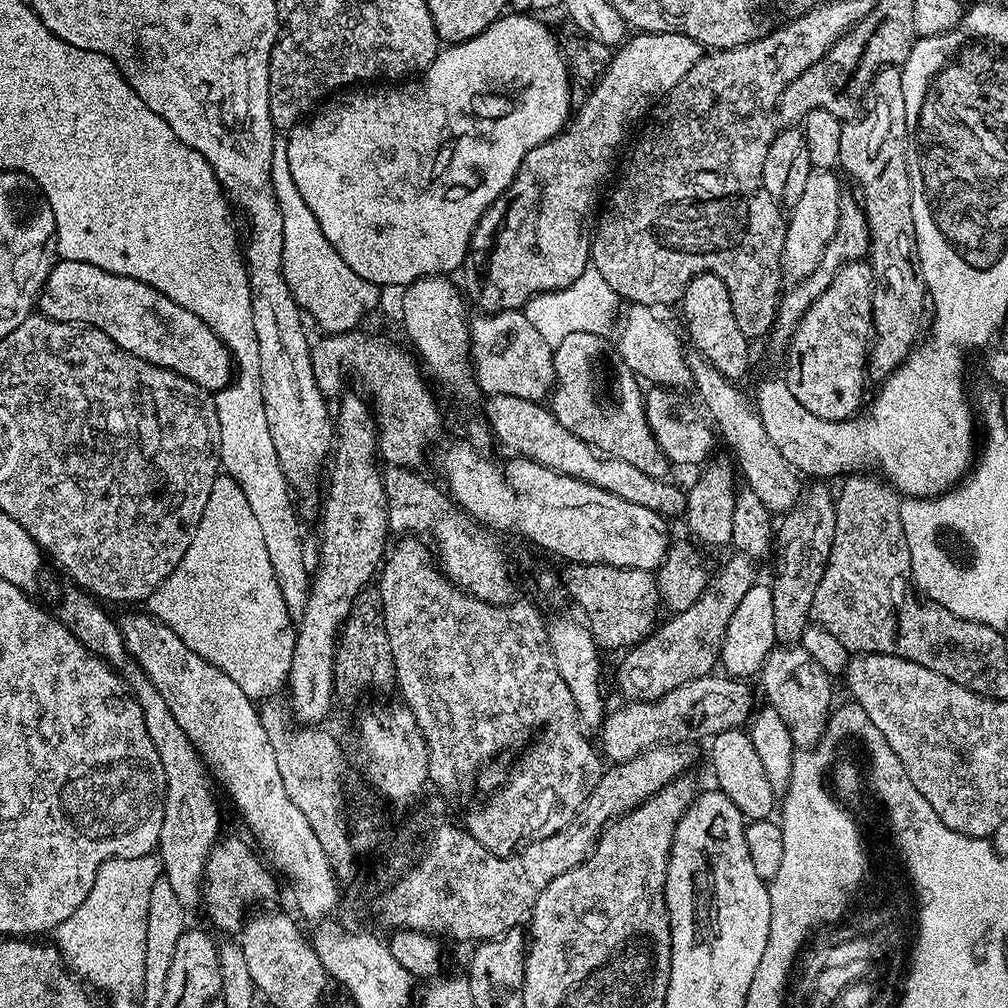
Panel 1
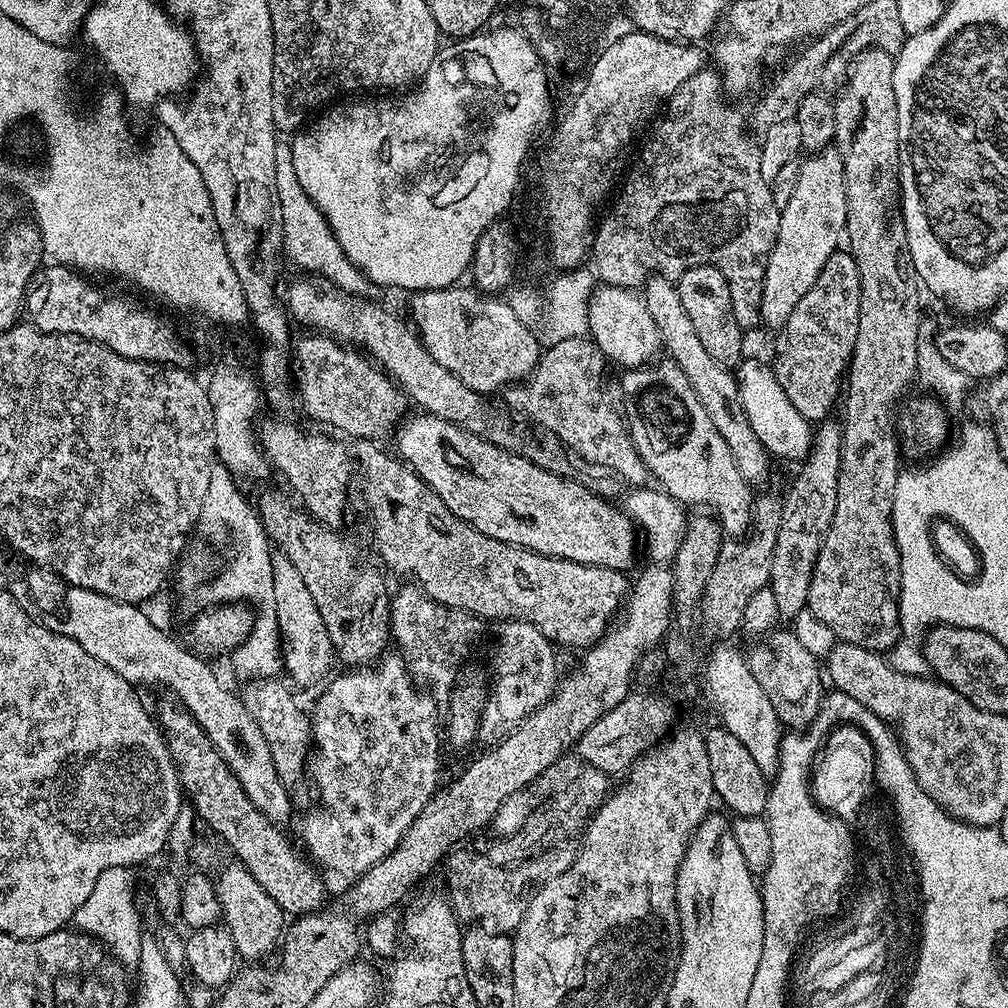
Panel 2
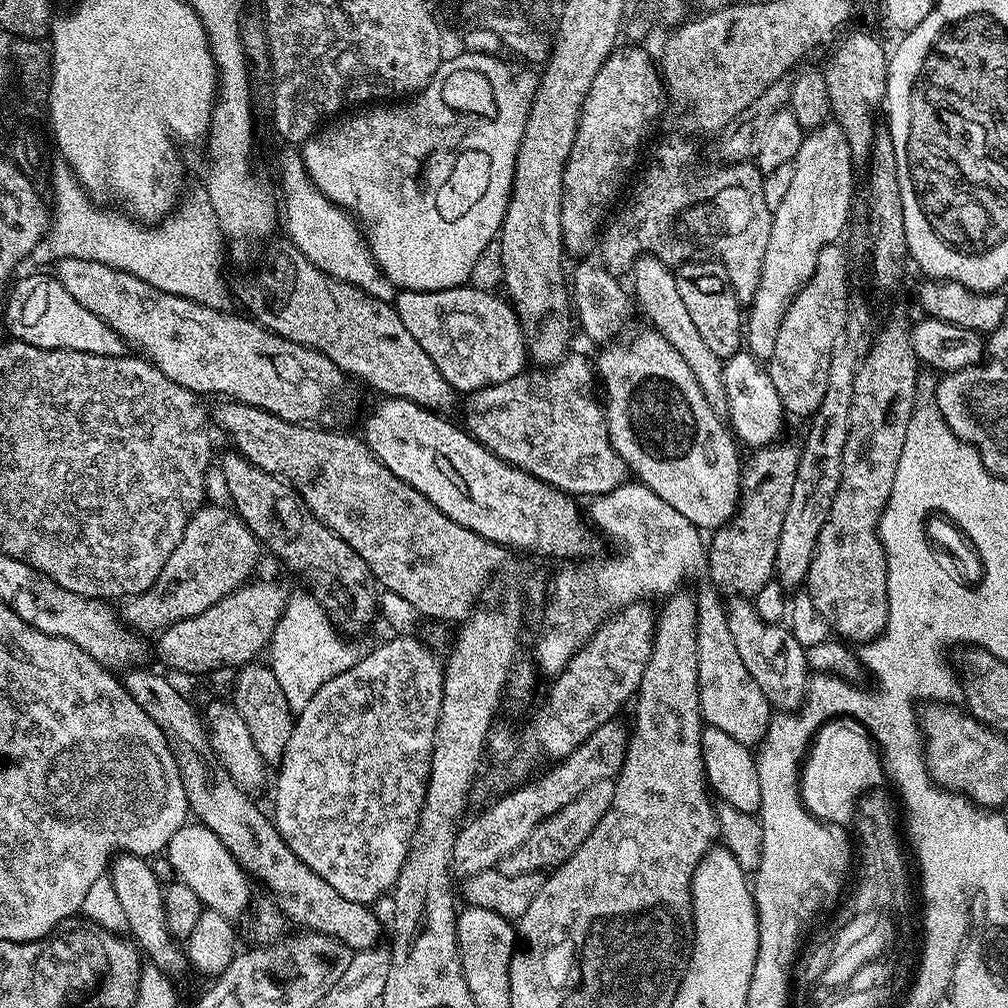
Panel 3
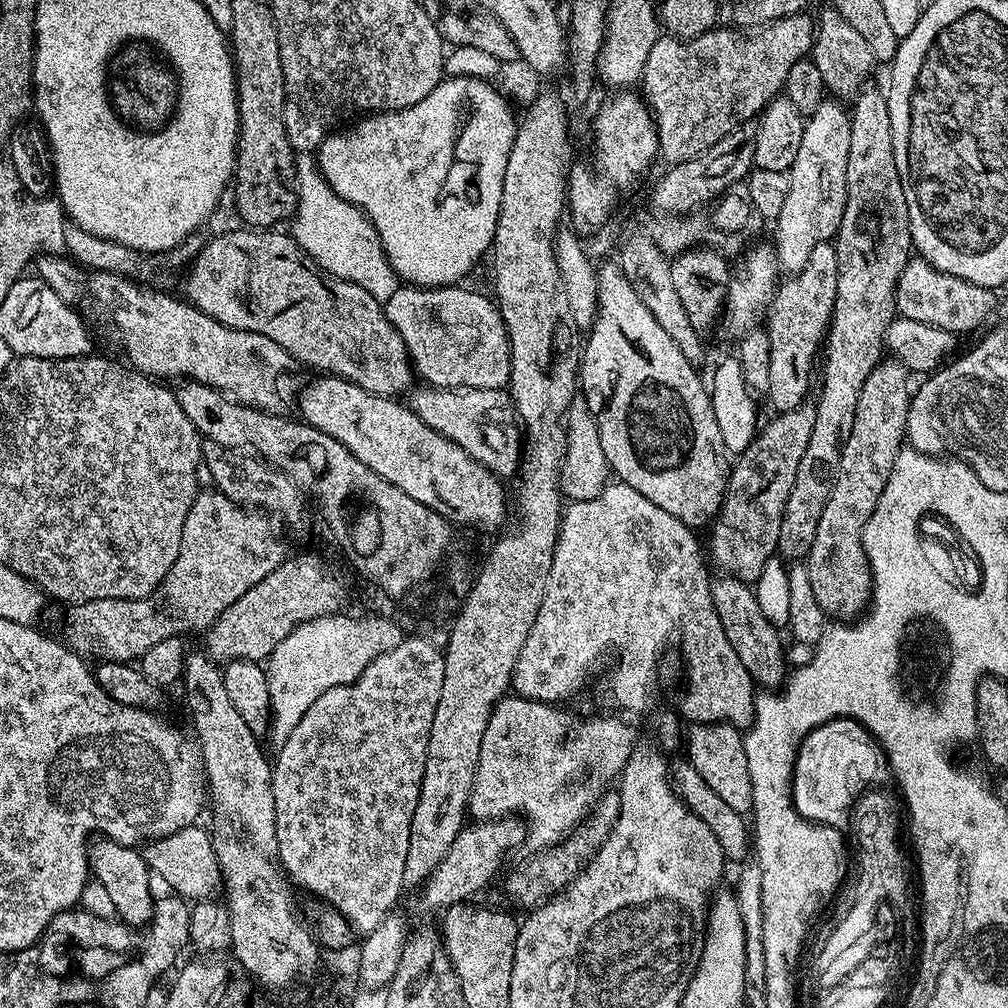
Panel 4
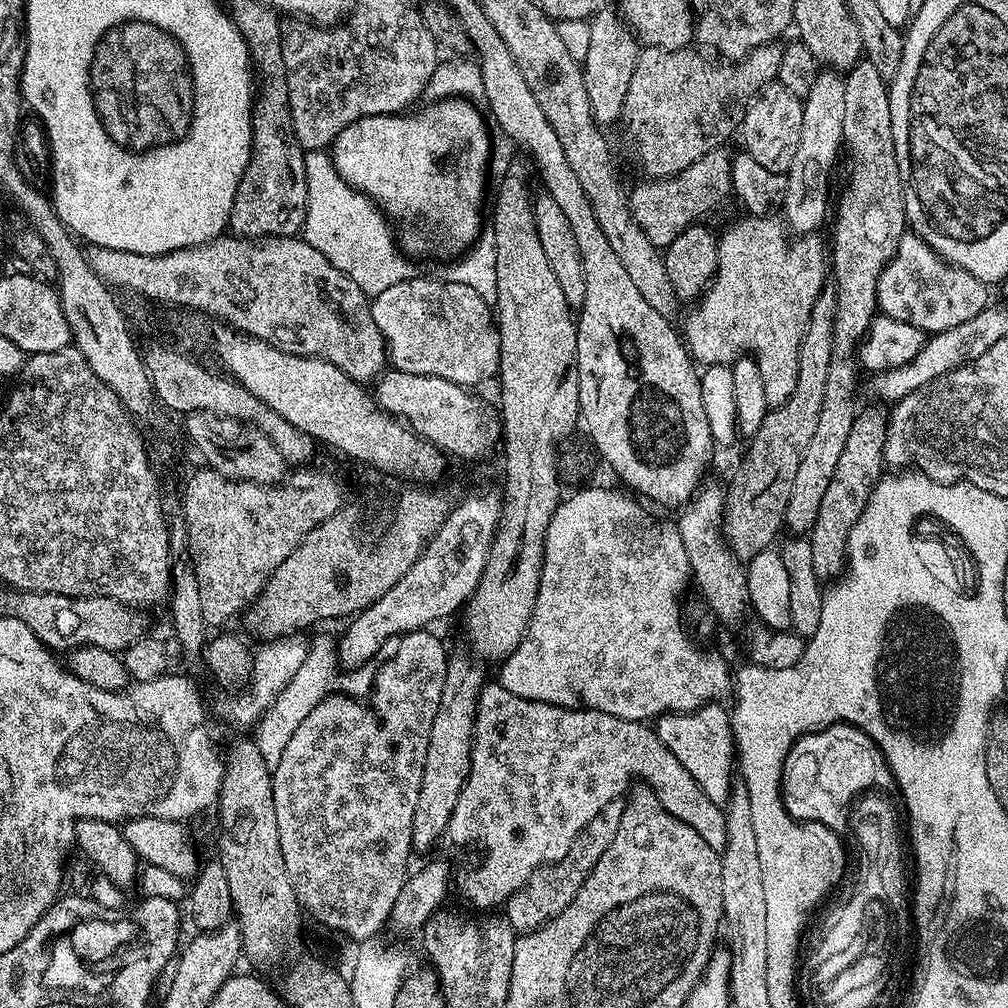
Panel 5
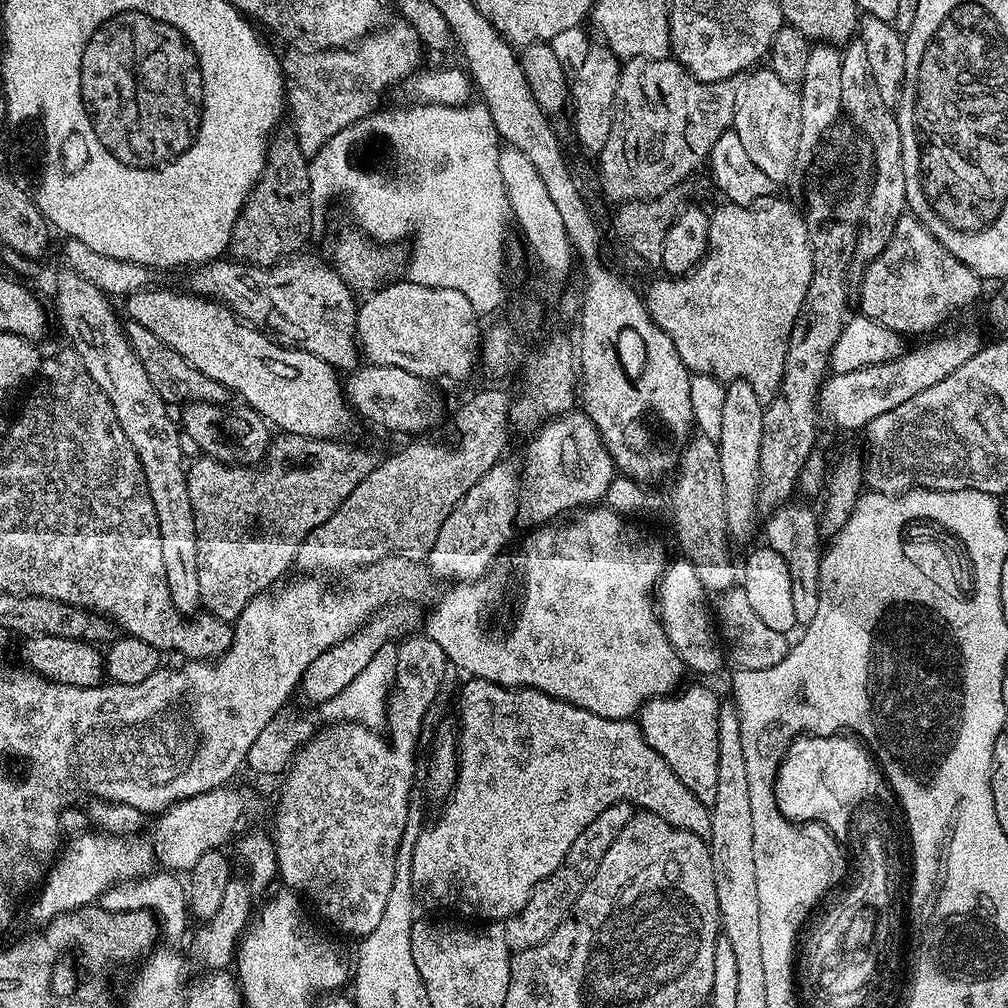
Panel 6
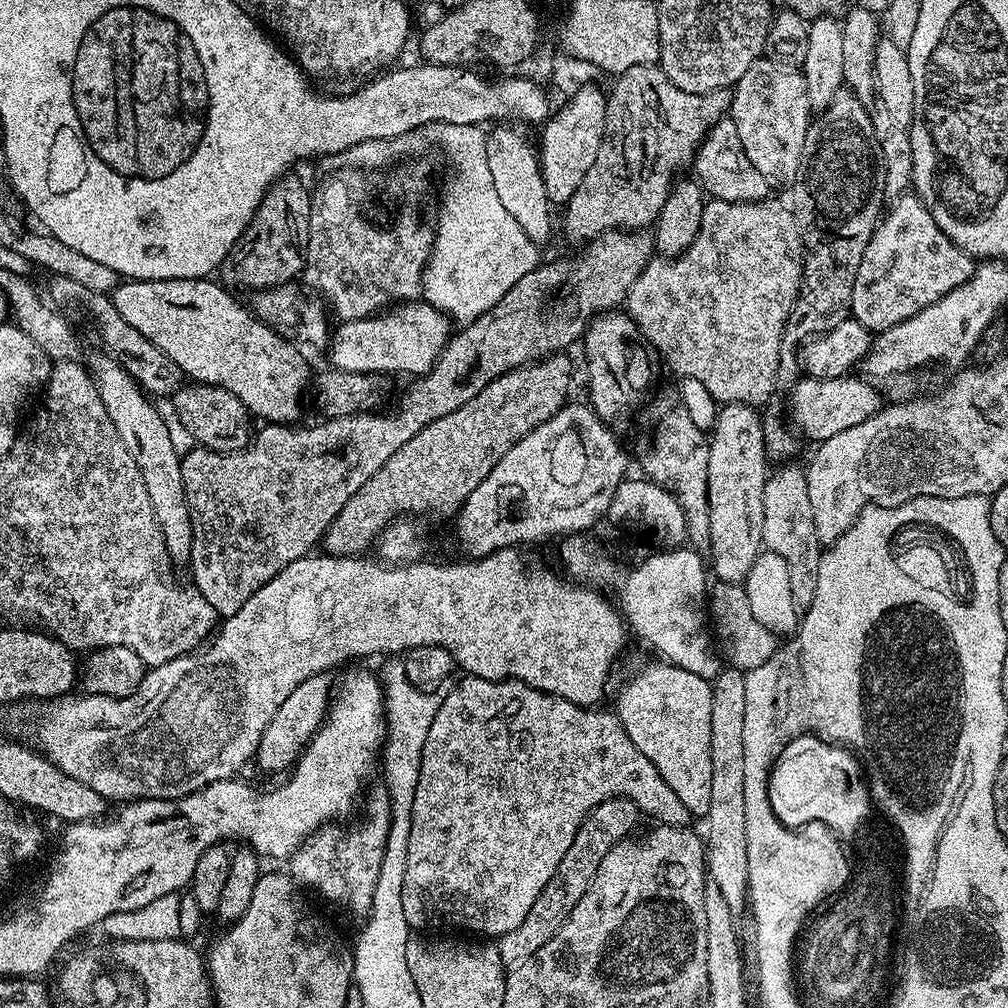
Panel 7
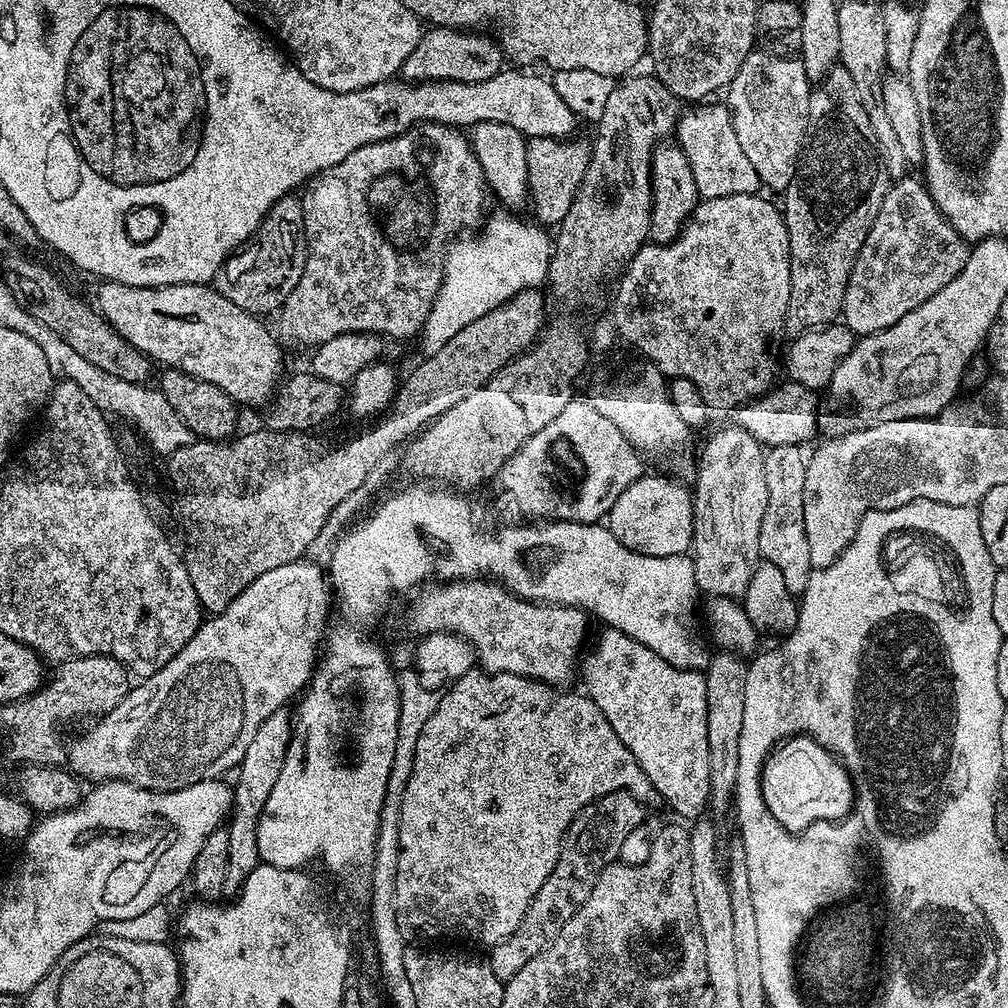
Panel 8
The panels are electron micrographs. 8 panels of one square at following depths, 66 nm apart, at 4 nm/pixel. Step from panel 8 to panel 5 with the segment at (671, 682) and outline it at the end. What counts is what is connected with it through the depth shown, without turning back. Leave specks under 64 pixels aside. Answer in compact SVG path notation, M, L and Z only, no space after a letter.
M717 702L703 704L693 712L670 712L659 717L654 724L656 737L664 743L666 750L670 750L670 754L674 754L674 758L686 766L690 778L702 786L702 794L706 794L710 802L721 806L727 805L732 797L734 765L737 763L732 718L729 709L724 709L724 706Z

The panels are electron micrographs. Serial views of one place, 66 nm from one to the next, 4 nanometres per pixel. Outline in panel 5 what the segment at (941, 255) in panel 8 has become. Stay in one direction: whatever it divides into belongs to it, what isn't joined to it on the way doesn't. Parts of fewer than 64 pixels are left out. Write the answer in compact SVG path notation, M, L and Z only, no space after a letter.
M905 231L898 250L878 278L877 309L898 322L910 322L926 334L950 330L970 318L978 318L990 303L989 285L966 270L946 262L921 236Z

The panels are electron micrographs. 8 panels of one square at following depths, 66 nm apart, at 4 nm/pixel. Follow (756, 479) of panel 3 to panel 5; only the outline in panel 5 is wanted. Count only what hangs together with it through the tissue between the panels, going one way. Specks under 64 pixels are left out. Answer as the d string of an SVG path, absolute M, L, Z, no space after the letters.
M825 286L818 294L818 302L814 302L814 310L806 330L802 334L802 346L798 354L798 382L794 386L794 394L782 402L780 408L768 411L766 418L762 418L762 426L750 440L752 444L732 485L727 485L724 497L724 540L728 548L741 562L754 558L754 554L762 554L762 550L773 547L777 542L776 535L784 528L786 502L790 502L790 489L794 487L794 473L802 463L802 454L806 454L806 446L812 441L814 430L818 427L818 413L822 410L822 398L826 394L826 374L830 374L830 362L834 350L834 326L832 320L836 316L836 289Z

